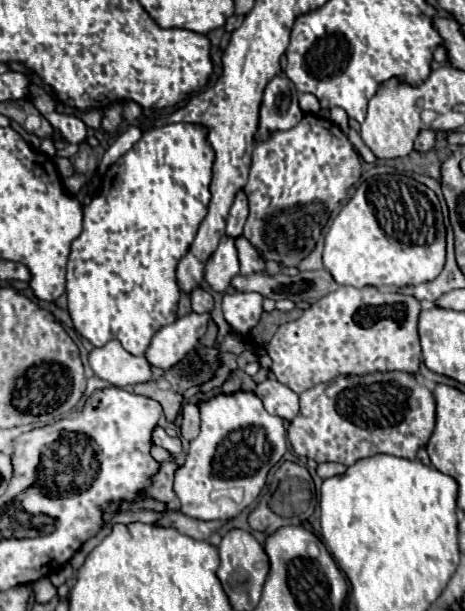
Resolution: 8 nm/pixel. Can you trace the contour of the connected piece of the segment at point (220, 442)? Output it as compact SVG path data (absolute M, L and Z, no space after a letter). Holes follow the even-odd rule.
M235 391L229 395L219 393L209 401L201 401L199 411L201 433L189 443L185 463L175 471L173 491L181 501L181 513L193 519L233 519L259 497L271 467L285 455L287 433L283 419L269 415L253 391ZM231 487L241 487L245 491L245 499L241 503L209 499L211 491Z

